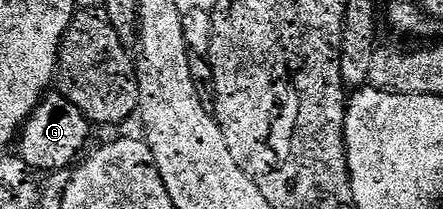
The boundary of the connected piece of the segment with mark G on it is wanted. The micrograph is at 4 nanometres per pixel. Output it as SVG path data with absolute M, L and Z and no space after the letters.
M50 92L41 98L21 127L16 152L33 171L60 170L66 167L83 148L90 129L91 123L80 109L74 108L58 92Z

